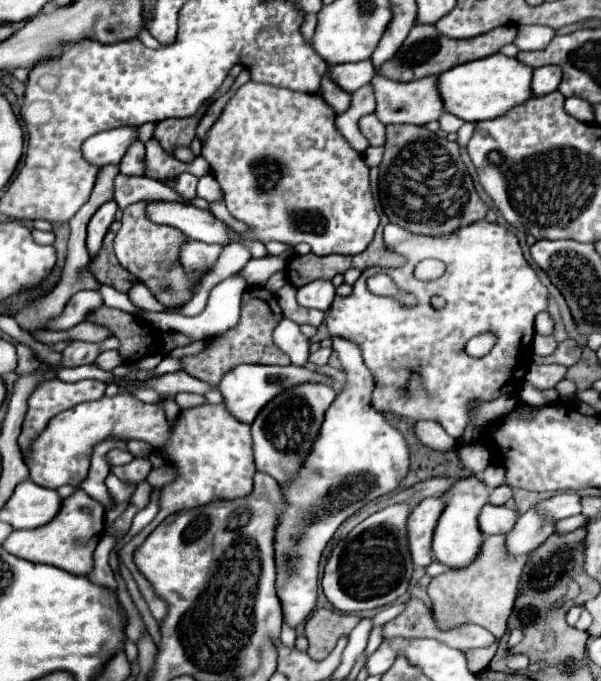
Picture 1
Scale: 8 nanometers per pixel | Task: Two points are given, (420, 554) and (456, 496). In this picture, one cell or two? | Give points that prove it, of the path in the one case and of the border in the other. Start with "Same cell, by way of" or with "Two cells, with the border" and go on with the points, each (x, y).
Two cells, with the border (434, 559), (431, 552), (432, 537), (437, 520), (446, 504), (445, 497)

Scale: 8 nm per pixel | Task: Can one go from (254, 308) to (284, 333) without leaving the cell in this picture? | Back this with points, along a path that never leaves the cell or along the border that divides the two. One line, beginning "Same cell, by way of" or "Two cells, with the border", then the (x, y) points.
Two cells, with the border (284, 318), (273, 331), (273, 340), (274, 343), (290, 358), (290, 364)

